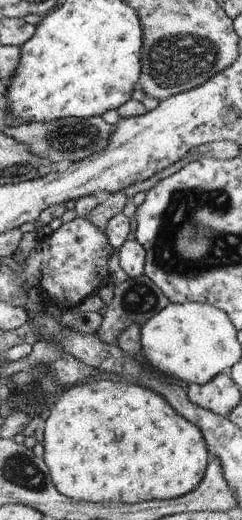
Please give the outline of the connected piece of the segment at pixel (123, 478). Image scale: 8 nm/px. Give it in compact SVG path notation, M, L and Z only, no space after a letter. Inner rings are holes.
M98 380L98 382L90 382L90 384L82 384L72 386L68 392L62 394L62 397L52 408L52 414L48 416L44 426L44 464L48 466L48 474L52 478L54 487L66 497L74 500L82 500L89 502L122 502L133 504L136 502L145 502L148 500L171 500L188 494L200 484L203 480L207 465L210 462L210 453L206 448L204 436L198 430L198 426L194 426L192 422L186 422L160 394L156 394L152 389L142 388L136 384L126 384L124 380Z

